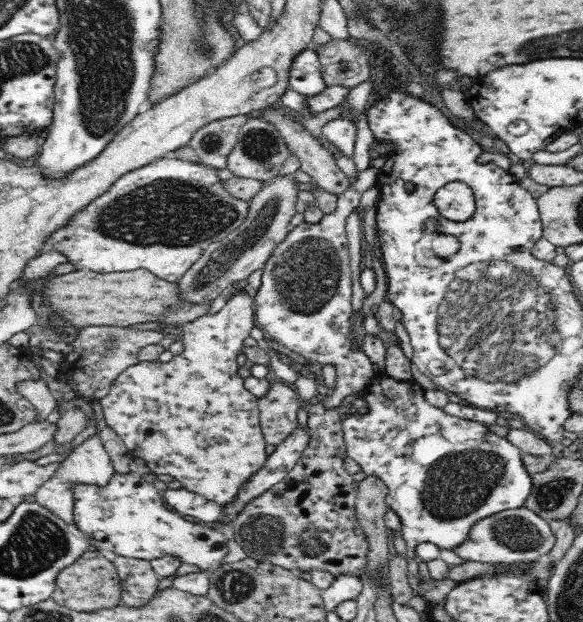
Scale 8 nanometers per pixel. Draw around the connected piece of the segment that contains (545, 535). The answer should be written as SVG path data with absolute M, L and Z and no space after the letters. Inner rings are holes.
M528 508L505 509L499 513L480 518L469 529L467 540L451 550L461 560L489 564L511 564L511 562L536 562L545 559L553 548L555 537L548 521Z

